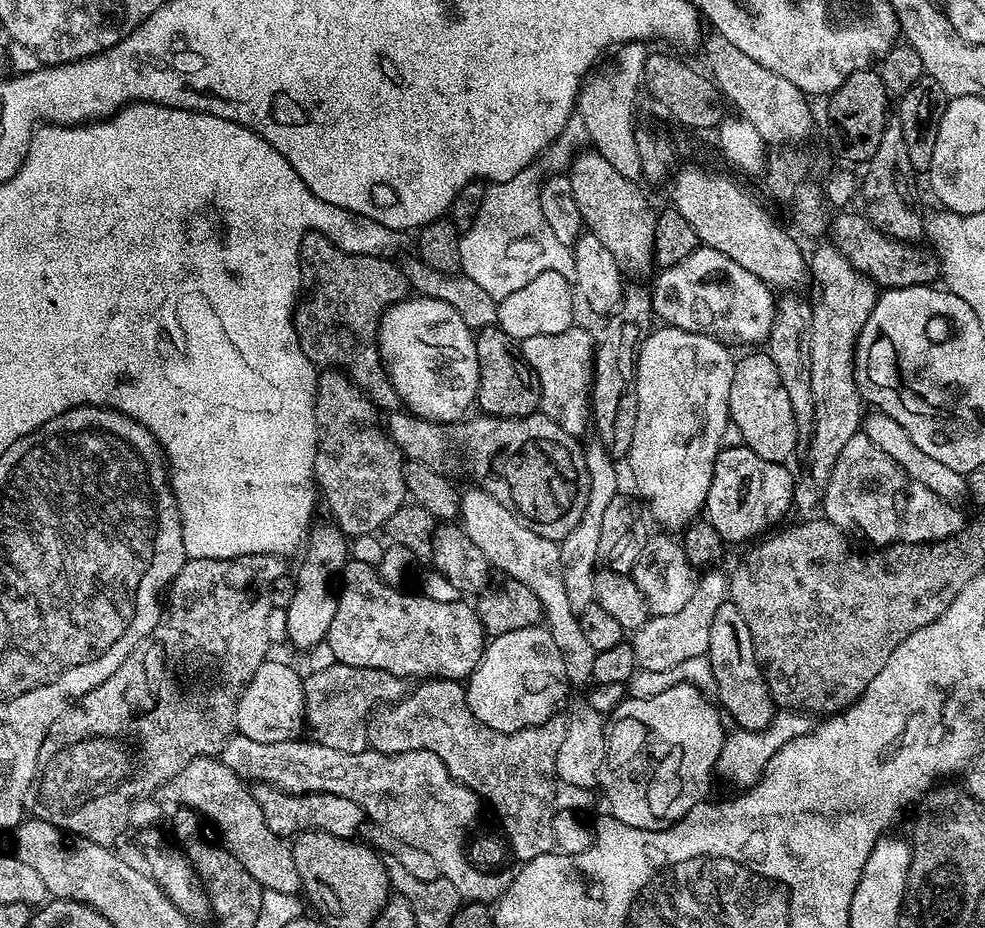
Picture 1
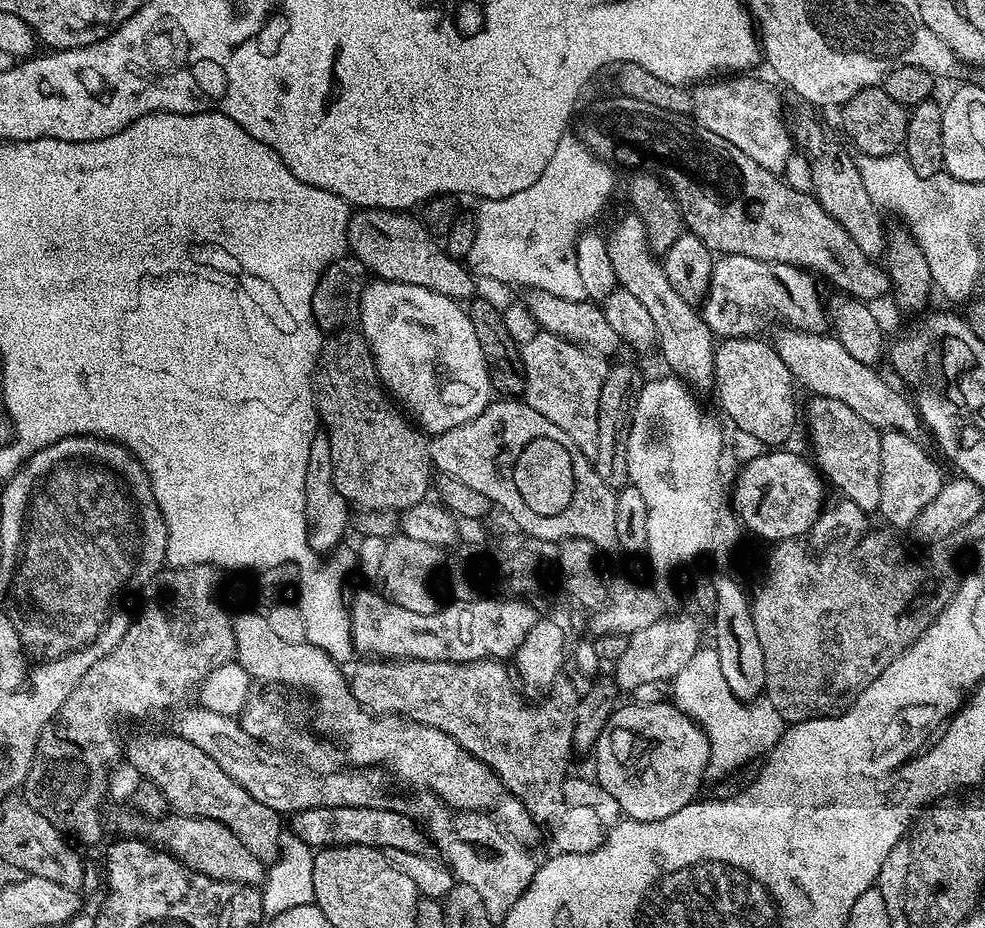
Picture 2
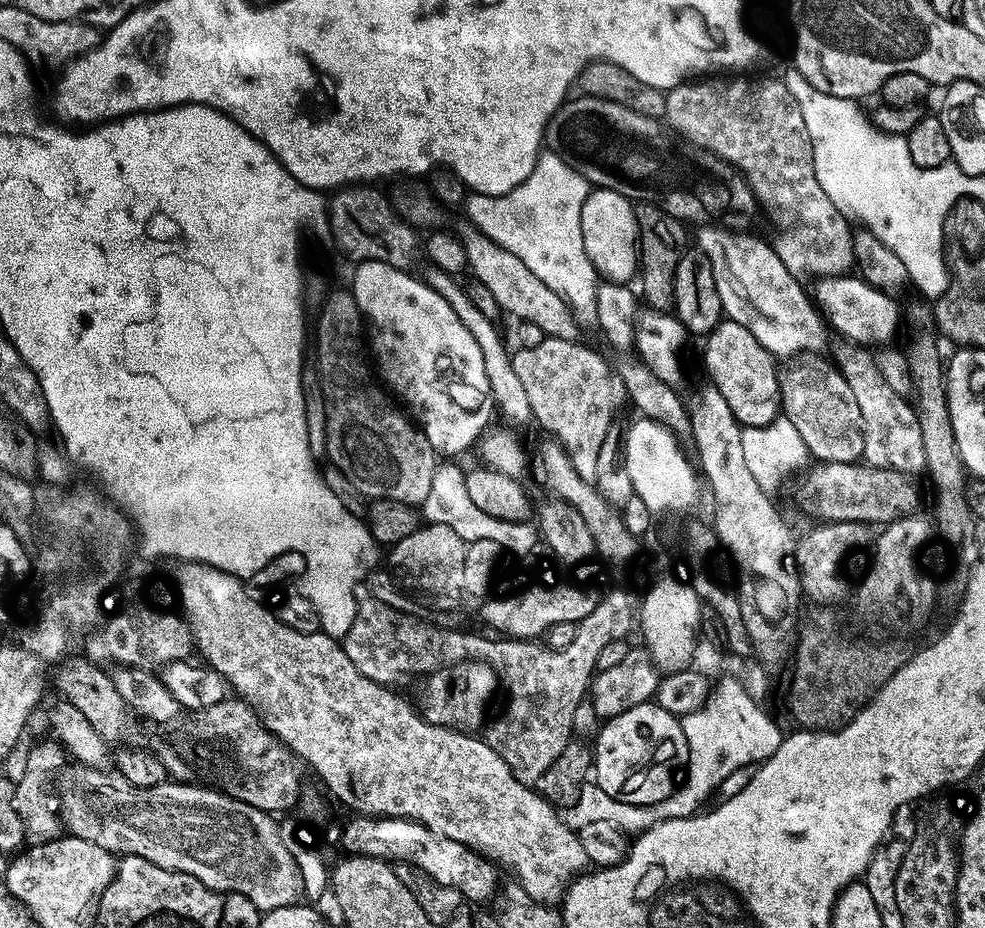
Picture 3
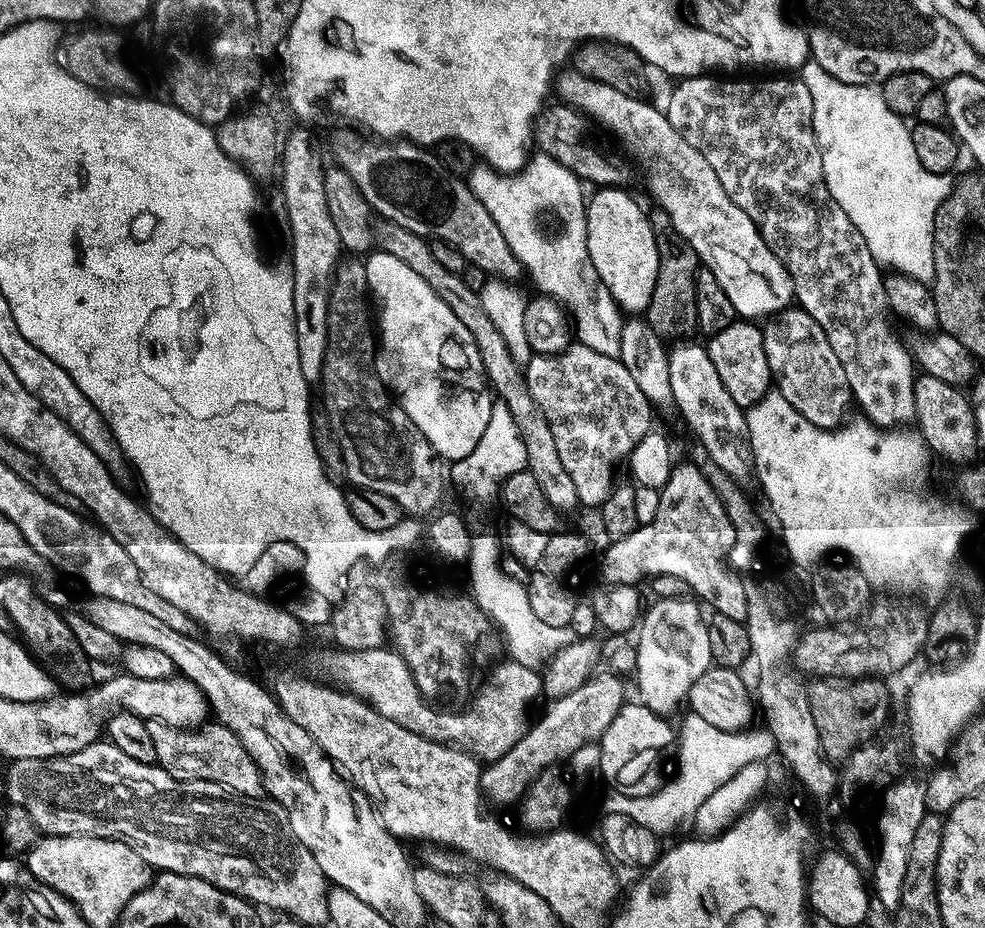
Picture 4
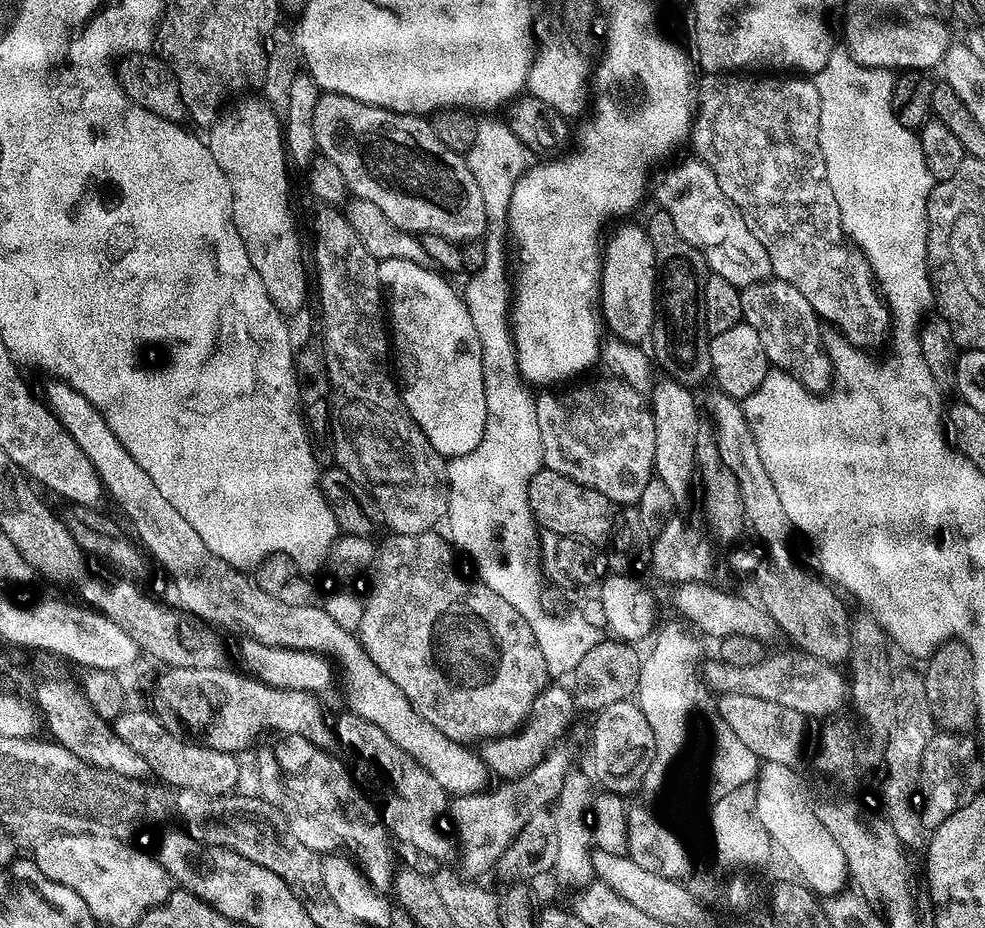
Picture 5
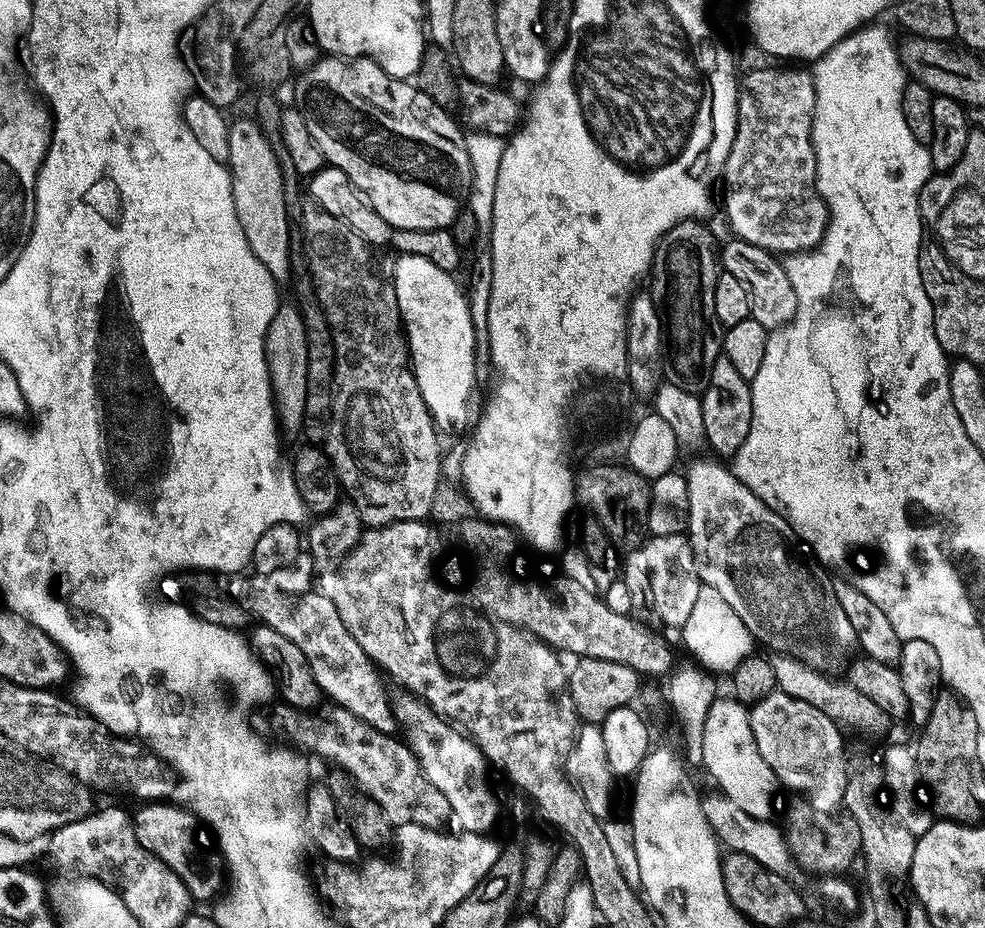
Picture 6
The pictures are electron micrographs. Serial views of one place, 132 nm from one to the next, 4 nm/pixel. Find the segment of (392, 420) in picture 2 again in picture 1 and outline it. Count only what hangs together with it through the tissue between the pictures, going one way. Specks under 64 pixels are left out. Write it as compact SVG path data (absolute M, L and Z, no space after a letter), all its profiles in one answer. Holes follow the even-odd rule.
M324 370L319 373L316 382L316 471L314 473L315 483L318 485L319 491L322 493L322 500L328 503L328 508L332 511L331 519L334 521L337 528L344 533L345 537L353 538L352 536L368 536L371 532L380 532L385 527L387 520L392 514L406 503L408 496L408 487L404 481L404 466L406 457L400 452L400 448L394 443L392 437L387 431L375 428L376 415L378 409L371 400L365 396L363 390L357 386L353 380L349 380L343 372L339 370Z

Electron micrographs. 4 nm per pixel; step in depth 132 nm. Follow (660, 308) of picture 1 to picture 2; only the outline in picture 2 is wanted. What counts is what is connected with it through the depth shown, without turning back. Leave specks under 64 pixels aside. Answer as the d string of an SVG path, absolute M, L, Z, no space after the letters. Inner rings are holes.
M721 255L713 263L712 277L702 297L702 317L716 338L756 336L764 324L764 308L777 312L788 323L785 325L793 329L823 333L830 320L815 282L805 269L794 264L770 264L749 256Z

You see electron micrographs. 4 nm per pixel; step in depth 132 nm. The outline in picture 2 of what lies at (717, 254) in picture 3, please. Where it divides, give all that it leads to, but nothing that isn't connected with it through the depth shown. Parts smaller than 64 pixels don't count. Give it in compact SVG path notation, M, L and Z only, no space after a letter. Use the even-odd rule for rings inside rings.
M803 330L784 331L788 332L774 340L775 350L791 370L793 381L800 383L801 380L809 388L809 393L846 402L854 414L878 430L899 430L910 437L921 431L922 421L915 403L909 397L907 400L902 393L895 392L876 373L875 367L858 362L858 358L850 358L846 346L842 346L835 335Z

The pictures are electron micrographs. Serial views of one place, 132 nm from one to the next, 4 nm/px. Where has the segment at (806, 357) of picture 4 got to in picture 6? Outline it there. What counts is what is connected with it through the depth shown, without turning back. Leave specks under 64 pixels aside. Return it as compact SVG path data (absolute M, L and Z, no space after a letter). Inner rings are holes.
M737 238L730 240L725 248L719 249L718 260L723 271L734 274L734 278L738 278L742 286L746 286L748 296L752 300L751 319L757 320L769 330L787 324L795 314L796 300L783 263L767 248L761 248L759 244L751 244Z

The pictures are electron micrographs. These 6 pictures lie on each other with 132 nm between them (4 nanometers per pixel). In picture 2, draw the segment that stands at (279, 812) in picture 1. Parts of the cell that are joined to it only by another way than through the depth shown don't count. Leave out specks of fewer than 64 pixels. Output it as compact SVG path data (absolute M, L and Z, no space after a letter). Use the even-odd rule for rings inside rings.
M366 806L307 808L295 813L291 820L291 835L306 842L313 850L342 846L370 846L381 850L406 850L410 854L425 855L430 848L430 841L418 827L417 821L392 808L367 808Z

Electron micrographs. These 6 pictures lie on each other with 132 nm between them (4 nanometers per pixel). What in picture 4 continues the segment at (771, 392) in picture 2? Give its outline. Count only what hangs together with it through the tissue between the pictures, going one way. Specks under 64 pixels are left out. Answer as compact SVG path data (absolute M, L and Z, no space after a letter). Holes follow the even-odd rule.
M737 318L730 326L726 326L726 330L718 330L718 334L707 341L706 347L710 361L714 362L718 370L722 386L740 408L753 408L773 387L774 377L766 358L764 329L759 323L748 318Z

